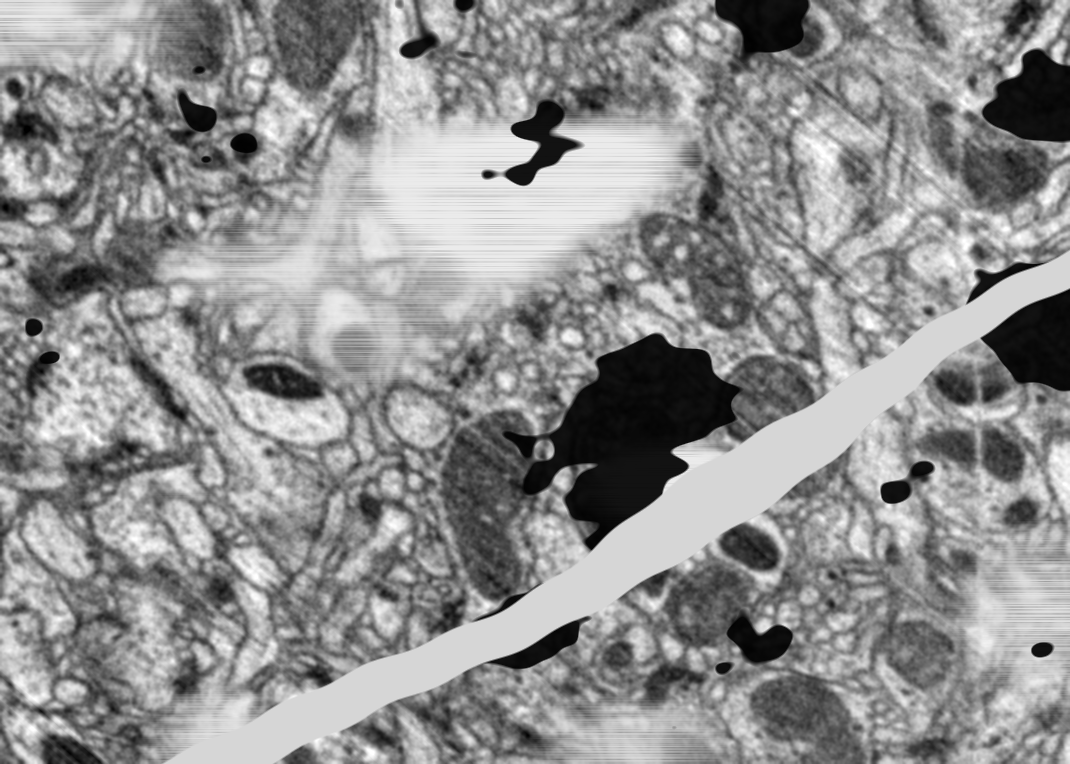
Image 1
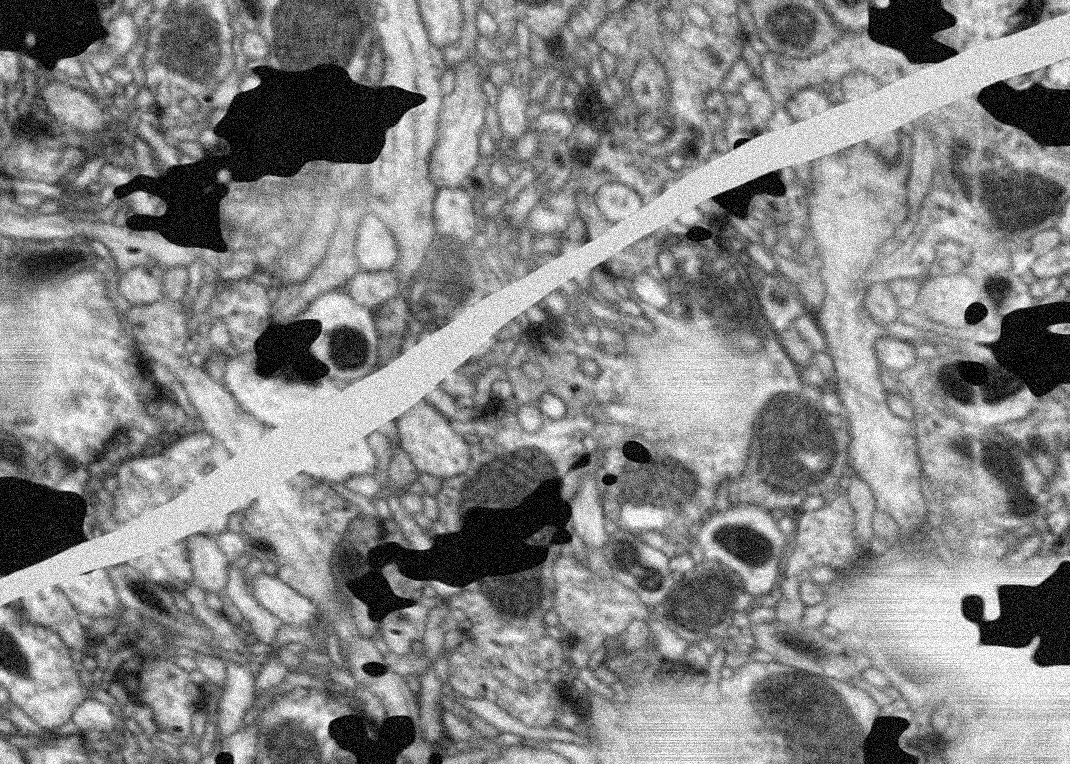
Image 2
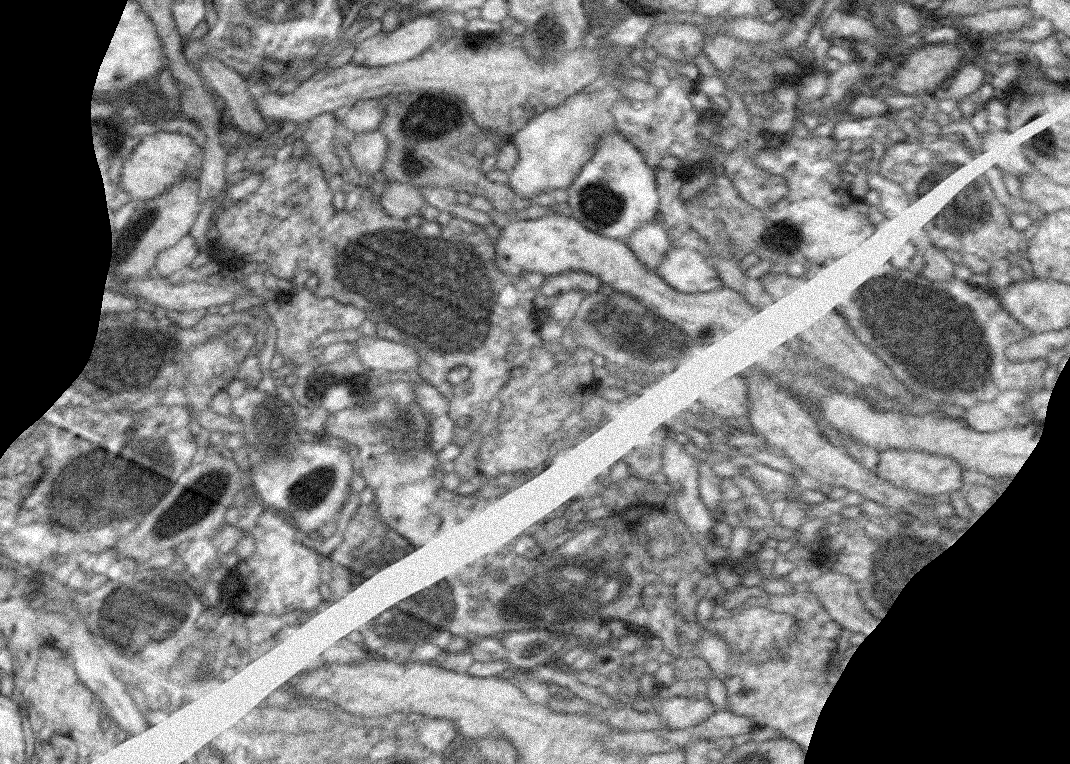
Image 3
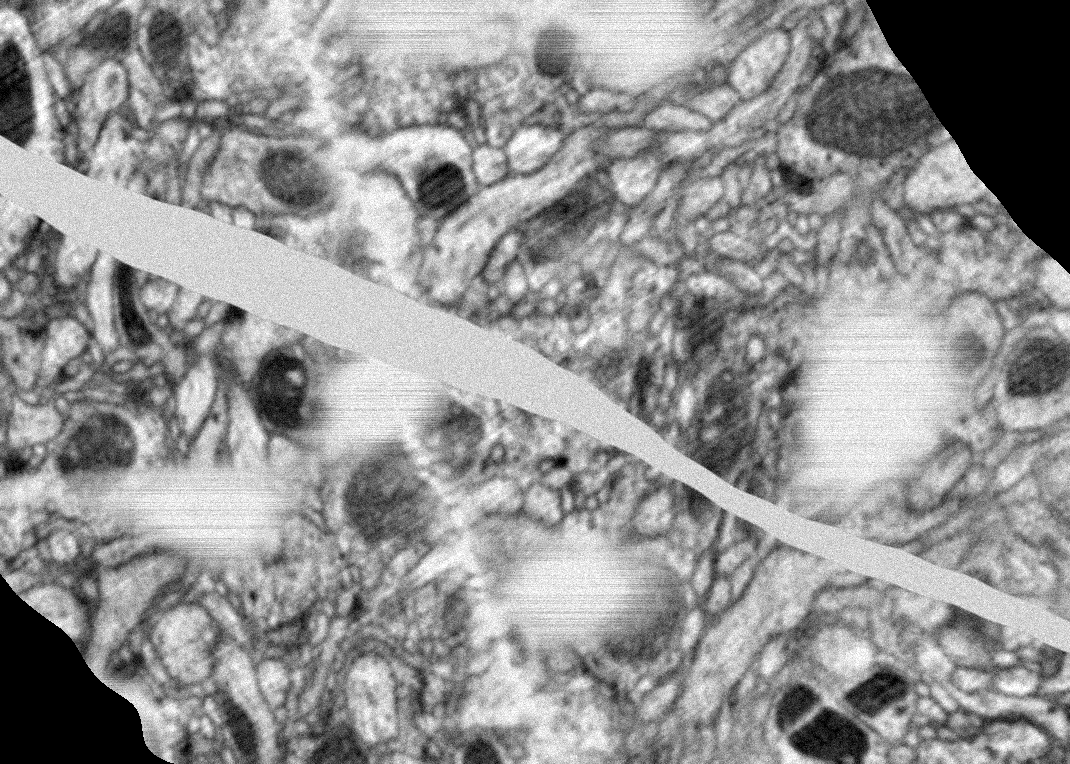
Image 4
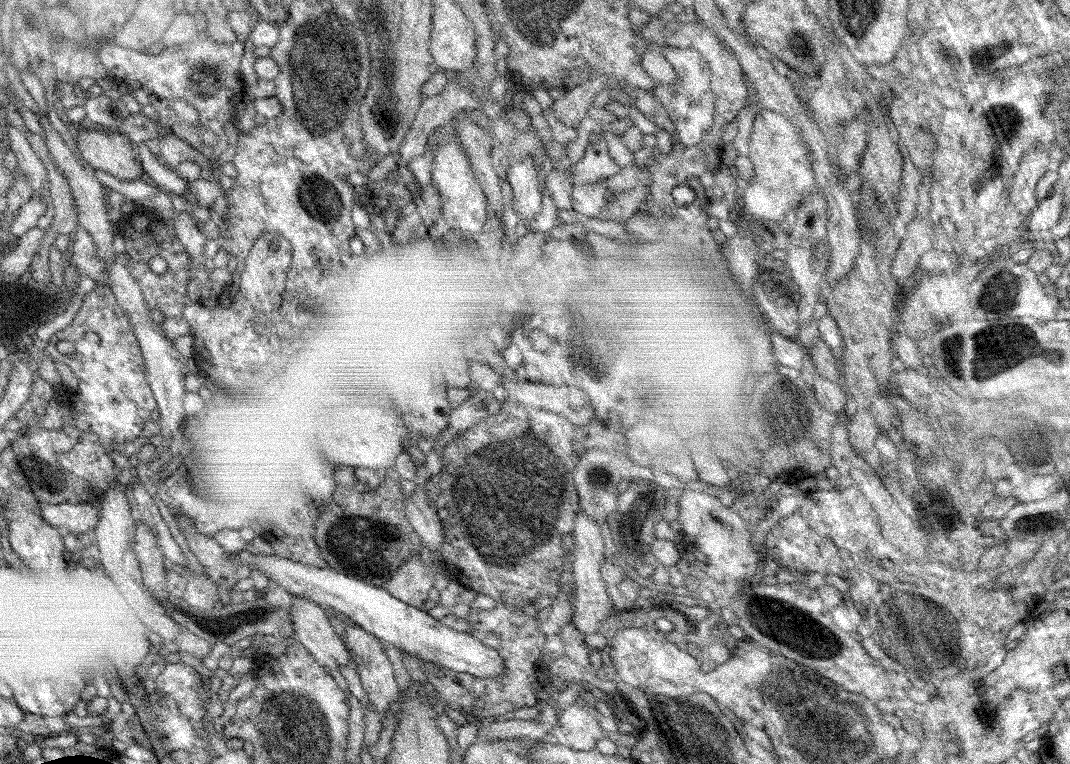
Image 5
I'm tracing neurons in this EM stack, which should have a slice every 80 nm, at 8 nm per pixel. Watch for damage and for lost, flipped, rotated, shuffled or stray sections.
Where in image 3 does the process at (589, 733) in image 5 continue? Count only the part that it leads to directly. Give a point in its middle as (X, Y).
(181, 254)

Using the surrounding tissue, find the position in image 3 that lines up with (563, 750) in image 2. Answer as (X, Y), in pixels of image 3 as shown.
(183, 241)

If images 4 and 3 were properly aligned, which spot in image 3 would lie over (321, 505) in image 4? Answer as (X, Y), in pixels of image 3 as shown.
(352, 218)

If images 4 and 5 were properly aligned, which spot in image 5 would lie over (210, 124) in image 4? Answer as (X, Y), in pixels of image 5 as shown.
(130, 498)

